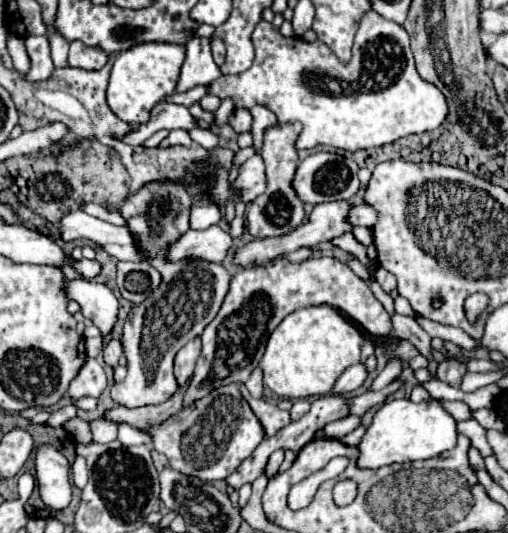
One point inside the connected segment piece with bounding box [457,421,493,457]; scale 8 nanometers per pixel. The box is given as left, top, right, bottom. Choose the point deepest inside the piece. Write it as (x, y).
(472, 429)

